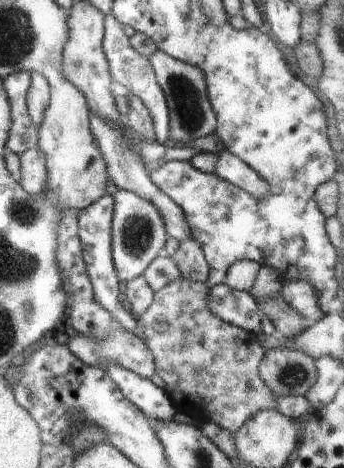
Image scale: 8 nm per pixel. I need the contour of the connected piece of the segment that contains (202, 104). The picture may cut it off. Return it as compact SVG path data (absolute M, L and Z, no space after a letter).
M157 49L149 57L157 83L163 90L170 117L170 138L185 143L213 133L216 129L216 113L211 107L204 73L187 62L168 56Z

